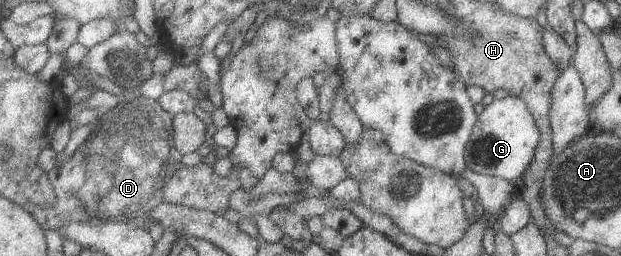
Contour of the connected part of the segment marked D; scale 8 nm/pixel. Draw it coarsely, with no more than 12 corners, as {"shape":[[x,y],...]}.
{"shape":[[159,99],[119,103],[48,174],[44,229],[145,216],[181,169]]}

